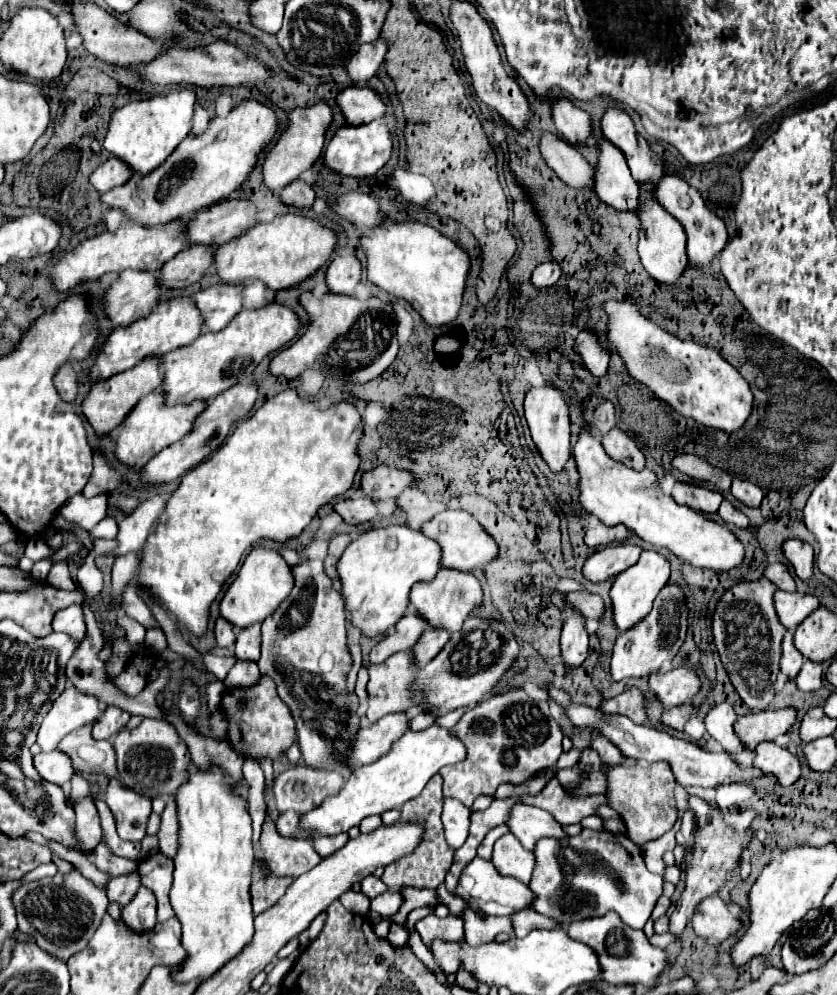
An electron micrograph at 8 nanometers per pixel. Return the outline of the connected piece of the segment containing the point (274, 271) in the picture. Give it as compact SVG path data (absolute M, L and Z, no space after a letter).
M286 213L274 217L270 223L258 223L242 237L220 245L216 249L216 275L222 279L222 283L260 279L270 289L286 289L314 275L330 259L336 243L338 235L318 219Z

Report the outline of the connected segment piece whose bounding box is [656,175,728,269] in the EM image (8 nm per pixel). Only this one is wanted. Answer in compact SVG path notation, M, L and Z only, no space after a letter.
M666 175L660 183L658 183L658 189L656 189L656 201L672 215L676 217L686 235L688 235L688 259L690 263L694 263L698 269L708 269L710 263L714 261L714 257L724 249L724 245L728 243L728 231L724 227L724 223L712 213L706 209L704 205L704 199L700 197L700 193L690 187L688 183L684 183L680 177L674 177L674 175Z

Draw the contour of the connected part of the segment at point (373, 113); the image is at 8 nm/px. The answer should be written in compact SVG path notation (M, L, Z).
M350 85L338 95L338 105L342 107L342 113L348 121L348 125L362 125L372 123L386 113L386 103L380 99L380 95L370 87L356 87Z

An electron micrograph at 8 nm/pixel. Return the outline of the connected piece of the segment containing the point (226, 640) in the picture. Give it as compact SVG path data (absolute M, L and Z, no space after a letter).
M218 617L216 623L214 623L214 635L216 635L216 641L220 647L230 647L234 643L234 627L232 623L228 623L224 617Z

